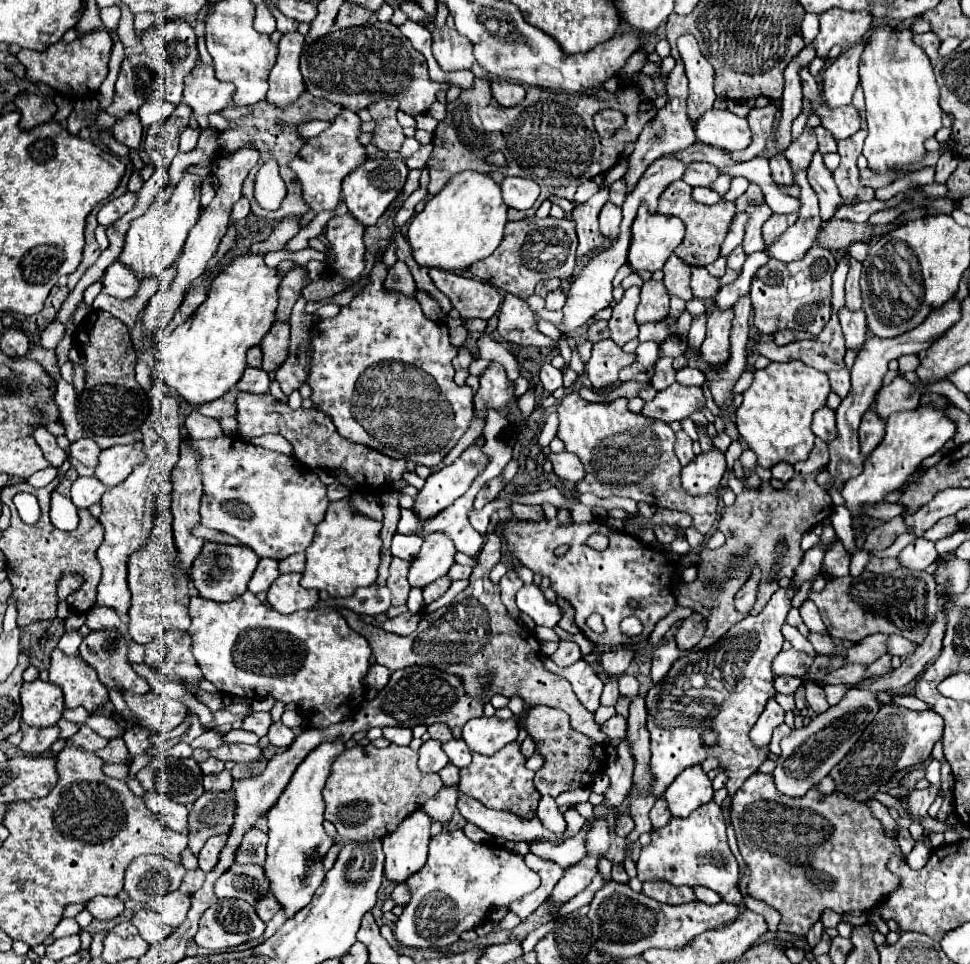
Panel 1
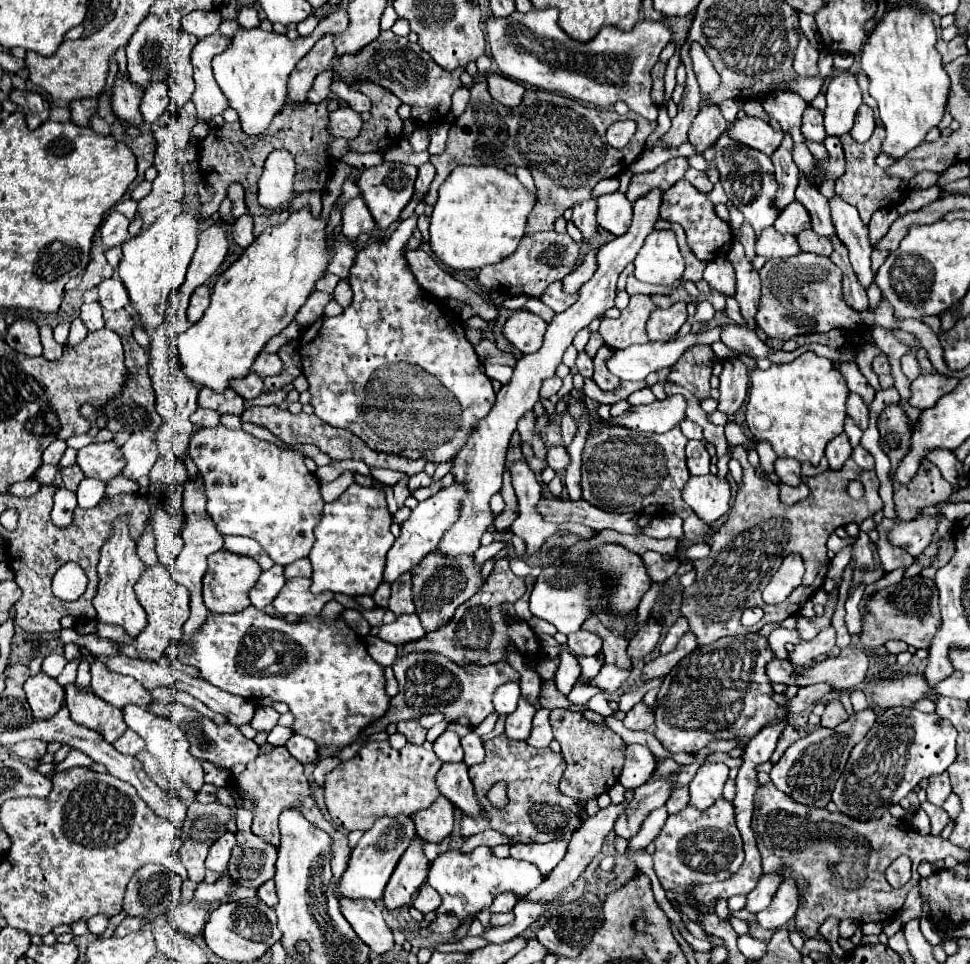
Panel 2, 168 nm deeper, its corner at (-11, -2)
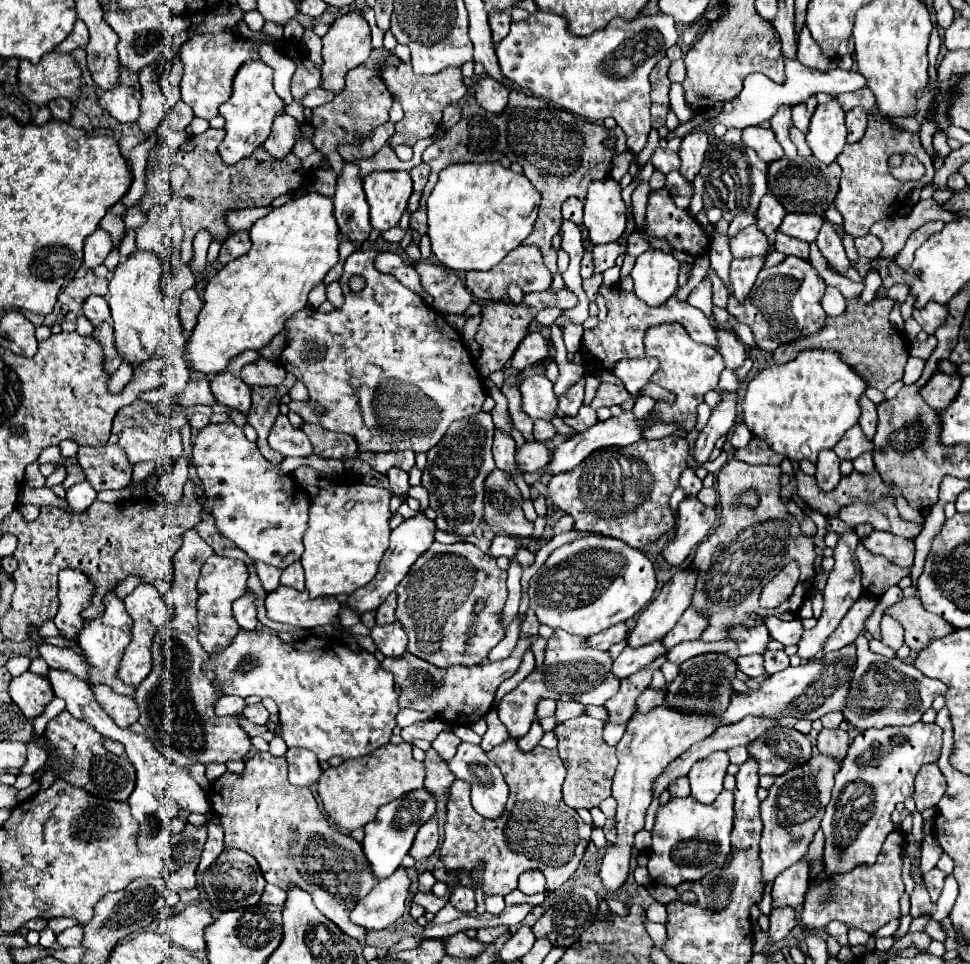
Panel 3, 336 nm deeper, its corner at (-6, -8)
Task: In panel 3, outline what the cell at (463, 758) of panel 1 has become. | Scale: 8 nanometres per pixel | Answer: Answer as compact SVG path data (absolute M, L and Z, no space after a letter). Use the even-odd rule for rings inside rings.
M462 742L448 766L456 778L470 784L471 802L476 812L486 818L502 816L508 800L508 785L480 746Z

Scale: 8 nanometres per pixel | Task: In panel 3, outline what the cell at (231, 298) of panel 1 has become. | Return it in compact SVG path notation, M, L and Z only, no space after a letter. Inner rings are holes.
M310 192L292 202L286 202L280 208L274 208L266 218L260 218L250 228L252 248L248 254L228 262L208 284L204 290L204 308L198 314L198 324L184 346L184 360L190 364L192 372L214 376L228 368L228 364L246 350L260 350L272 342L276 334L284 330L286 320L300 312L306 306L308 292L324 280L328 270L338 262L338 244L340 232L334 220L332 200Z

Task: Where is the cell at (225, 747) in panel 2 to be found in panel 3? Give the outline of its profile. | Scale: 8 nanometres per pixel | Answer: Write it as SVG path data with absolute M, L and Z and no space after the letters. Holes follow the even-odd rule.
M192 528L184 532L182 548L174 558L174 582L166 600L174 608L174 616L168 620L152 644L152 672L144 678L136 692L136 704L140 710L138 722L146 728L144 734L152 738L156 750L172 758L178 766L200 764L226 764L230 760L246 760L250 754L250 738L238 726L234 716L216 718L214 702L220 698L212 690L212 676L202 672L202 662L208 652L198 642L198 620L196 620L196 582L200 566L210 558L214 550L206 540Z

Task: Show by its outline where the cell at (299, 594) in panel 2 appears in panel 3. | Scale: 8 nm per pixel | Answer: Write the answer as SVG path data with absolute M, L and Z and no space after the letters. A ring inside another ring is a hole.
M278 586L266 596L266 614L270 620L290 624L296 628L316 628L336 622L340 604L334 596L310 598L308 592L300 592L290 586Z

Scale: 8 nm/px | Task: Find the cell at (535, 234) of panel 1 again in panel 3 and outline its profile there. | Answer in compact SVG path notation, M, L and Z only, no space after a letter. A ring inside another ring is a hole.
M524 244L518 246L516 250L512 250L512 254L508 254L508 258L504 258L504 262L500 262L500 266L494 266L488 272L466 272L466 286L478 300L492 300L492 302L508 300L510 284L518 284L524 294L548 290L552 286L552 274L546 268L542 252L536 246L524 246Z

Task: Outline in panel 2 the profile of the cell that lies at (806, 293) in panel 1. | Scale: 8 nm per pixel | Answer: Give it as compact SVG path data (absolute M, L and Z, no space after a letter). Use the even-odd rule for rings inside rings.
M799 252L785 260L769 260L761 268L761 308L755 314L757 326L775 340L789 340L799 334L829 332L831 328L855 328L861 324L861 314L853 312L841 300L841 270L819 254Z

